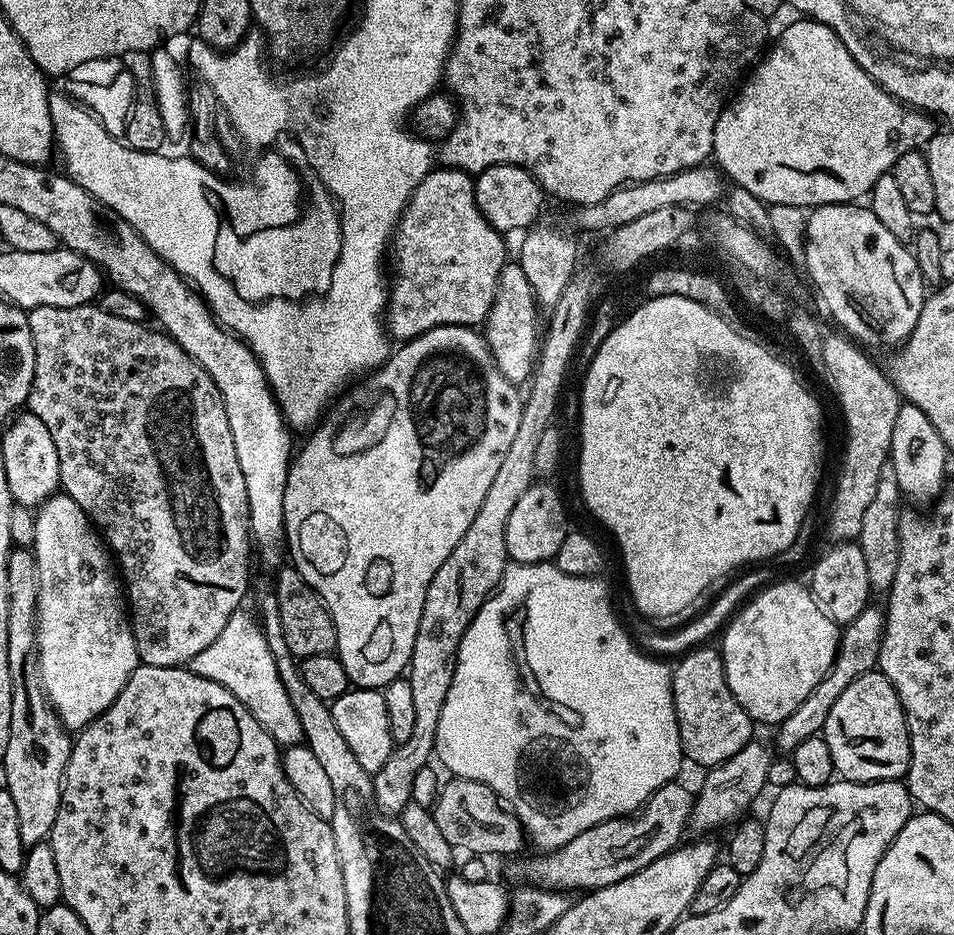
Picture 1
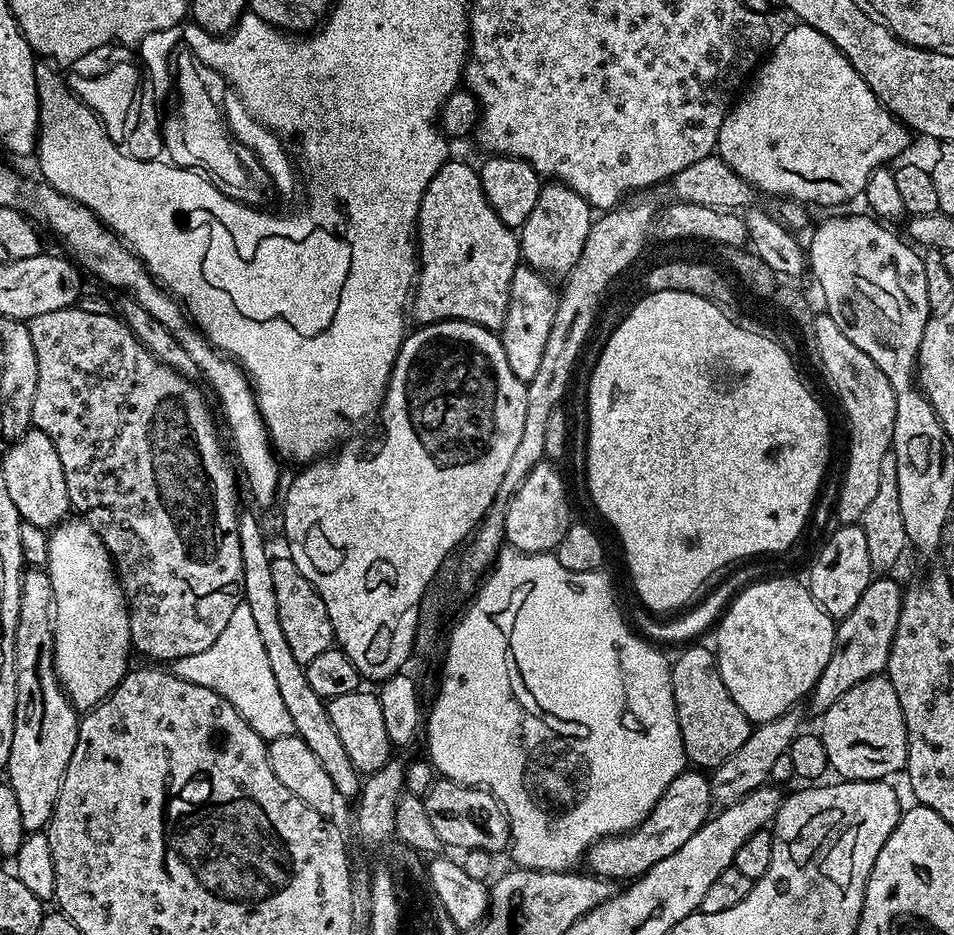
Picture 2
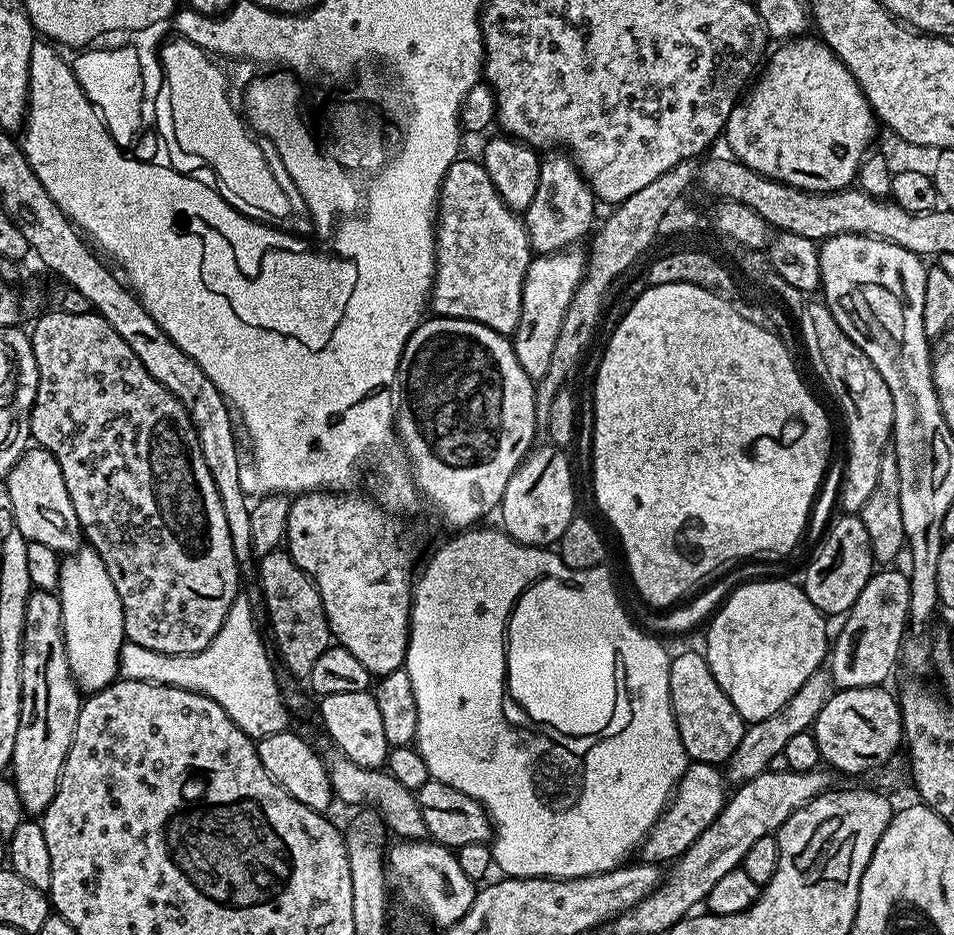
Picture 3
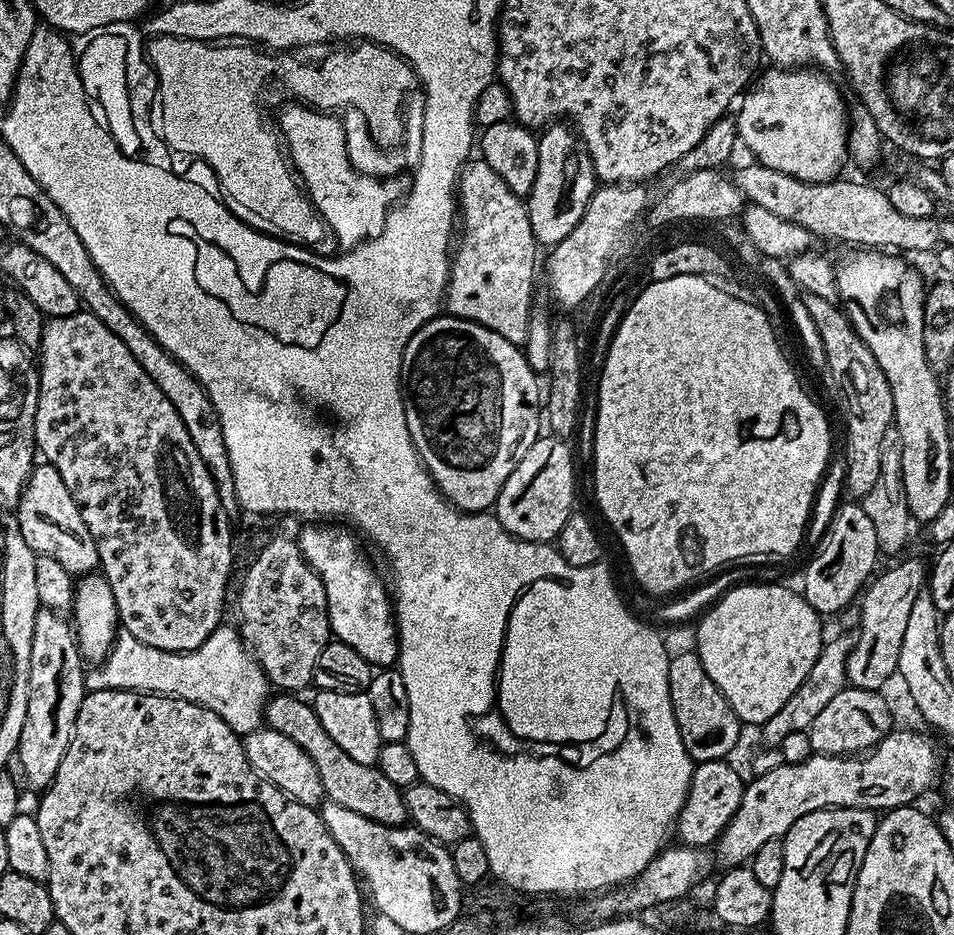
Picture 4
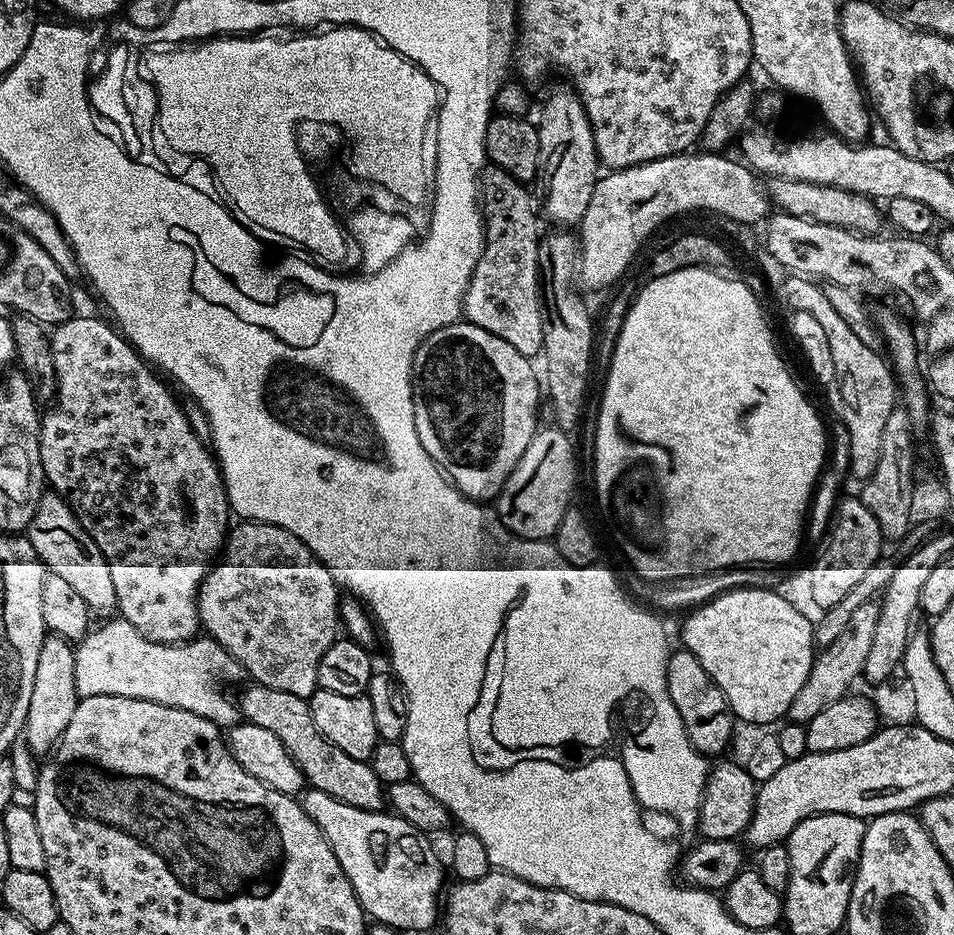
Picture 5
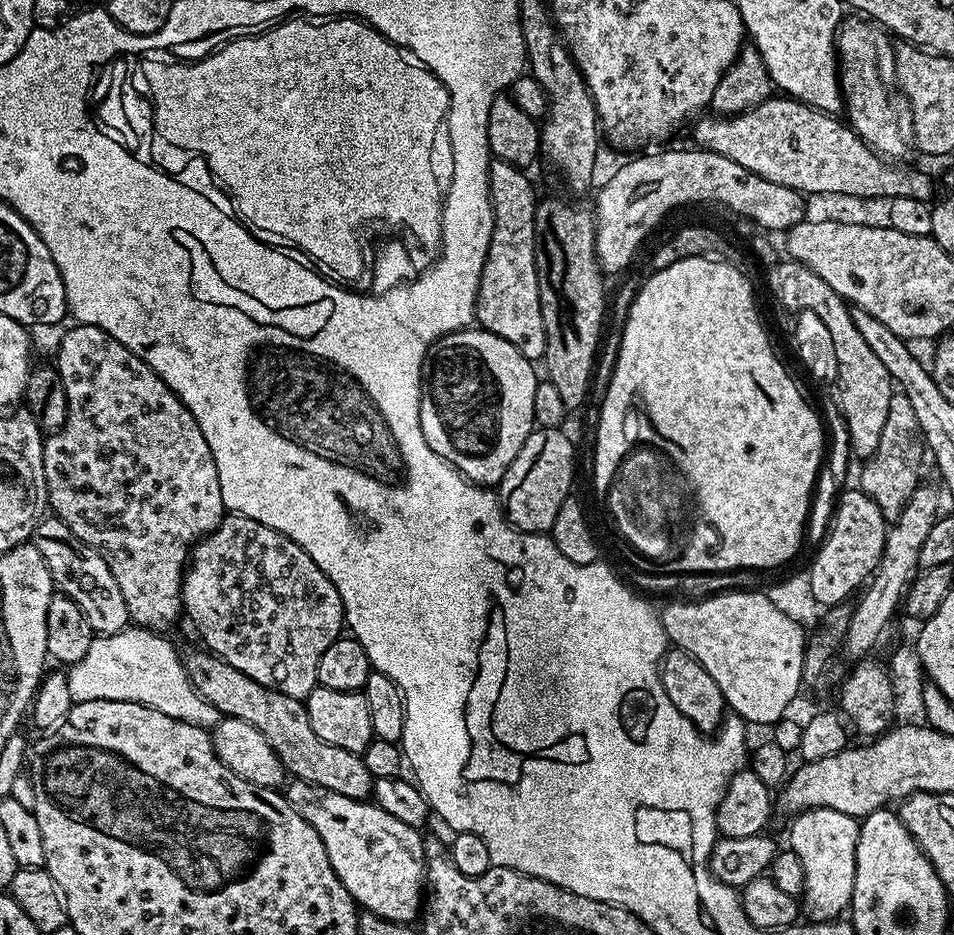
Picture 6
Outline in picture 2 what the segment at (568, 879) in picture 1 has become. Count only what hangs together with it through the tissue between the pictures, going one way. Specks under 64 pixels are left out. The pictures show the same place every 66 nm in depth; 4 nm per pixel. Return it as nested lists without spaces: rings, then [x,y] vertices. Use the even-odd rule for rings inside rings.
[[[700,770],[682,771],[674,778],[674,782],[670,782],[670,786],[666,786],[662,798],[658,798],[658,802],[652,807],[650,814],[638,827],[631,828],[628,832],[622,832],[618,836],[604,836],[588,849],[586,853],[587,871],[593,876],[613,882],[619,882],[619,880],[631,882],[636,877],[649,872],[658,862],[662,862],[662,858],[670,858],[670,854],[674,854],[674,850],[679,850],[684,843],[690,842],[690,838],[694,838],[696,831],[710,819],[713,808],[711,779]]]

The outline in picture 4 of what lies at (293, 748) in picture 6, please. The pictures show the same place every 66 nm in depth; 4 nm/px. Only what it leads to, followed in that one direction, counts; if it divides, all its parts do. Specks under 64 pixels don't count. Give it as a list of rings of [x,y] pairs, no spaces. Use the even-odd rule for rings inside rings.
[[[296,694],[276,695],[264,707],[267,727],[286,734],[286,738],[298,742],[298,746],[310,754],[314,766],[318,766],[318,778],[322,778],[324,795],[331,803],[346,806],[346,810],[354,810],[354,814],[362,814],[380,824],[400,826],[409,819],[402,789],[389,782],[386,774],[382,774],[375,764],[354,762],[354,758],[350,758],[350,754],[346,754],[346,750],[342,750],[330,734],[326,734],[322,722],[318,722],[318,714],[307,699],[300,700],[301,697]]]

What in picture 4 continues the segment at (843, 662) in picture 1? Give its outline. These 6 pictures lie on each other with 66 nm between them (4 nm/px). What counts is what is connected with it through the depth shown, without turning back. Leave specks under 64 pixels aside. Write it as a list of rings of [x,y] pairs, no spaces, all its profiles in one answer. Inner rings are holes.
[[[904,560],[882,572],[863,589],[859,601],[860,629],[854,632],[850,658],[846,662],[848,684],[871,692],[880,692],[883,684],[897,675],[898,653],[902,651],[910,609],[926,584],[926,564],[924,568],[920,560]]]

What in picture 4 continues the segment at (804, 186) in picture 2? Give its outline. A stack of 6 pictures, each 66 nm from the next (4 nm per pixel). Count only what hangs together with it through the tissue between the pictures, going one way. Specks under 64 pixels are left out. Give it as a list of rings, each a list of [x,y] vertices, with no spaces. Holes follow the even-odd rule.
[[[772,66],[769,67],[769,69],[769,72],[766,73],[764,77],[761,75],[759,79],[743,93],[742,99],[739,101],[738,109],[740,108],[740,113],[735,113],[734,116],[739,143],[743,145],[743,147],[745,144],[745,146],[752,151],[751,159],[755,161],[755,163],[761,164],[762,166],[770,166],[770,170],[782,170],[782,174],[790,174],[794,178],[805,180],[806,182],[826,182],[827,180],[837,179],[837,177],[843,173],[840,171],[844,168],[844,160],[846,164],[846,161],[849,159],[848,126],[850,120],[846,115],[846,108],[844,112],[844,100],[840,97],[839,90],[832,85],[832,80],[828,77],[831,75],[825,74],[823,71],[817,70],[811,66],[802,68],[781,68],[779,66]]]

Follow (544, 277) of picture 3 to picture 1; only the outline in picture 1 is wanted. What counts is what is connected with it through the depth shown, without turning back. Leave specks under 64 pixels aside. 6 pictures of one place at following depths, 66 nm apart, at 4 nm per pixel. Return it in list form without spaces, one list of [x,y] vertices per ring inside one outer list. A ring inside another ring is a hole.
[[[518,262],[505,263],[482,335],[494,354],[498,370],[502,370],[511,384],[523,385],[535,369],[538,359],[538,329],[542,324],[542,316],[540,320],[539,314],[541,315],[534,290],[530,290],[530,282],[526,280],[526,274],[522,274],[522,266]]]

